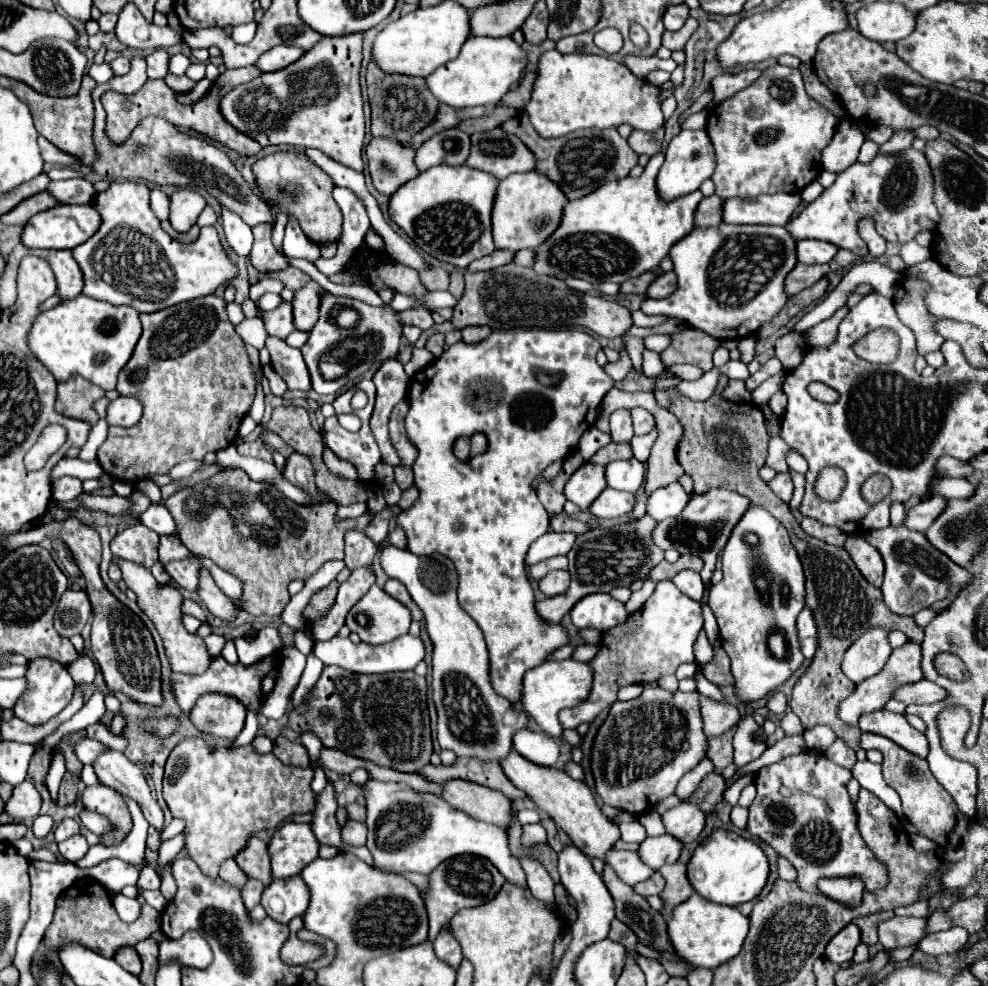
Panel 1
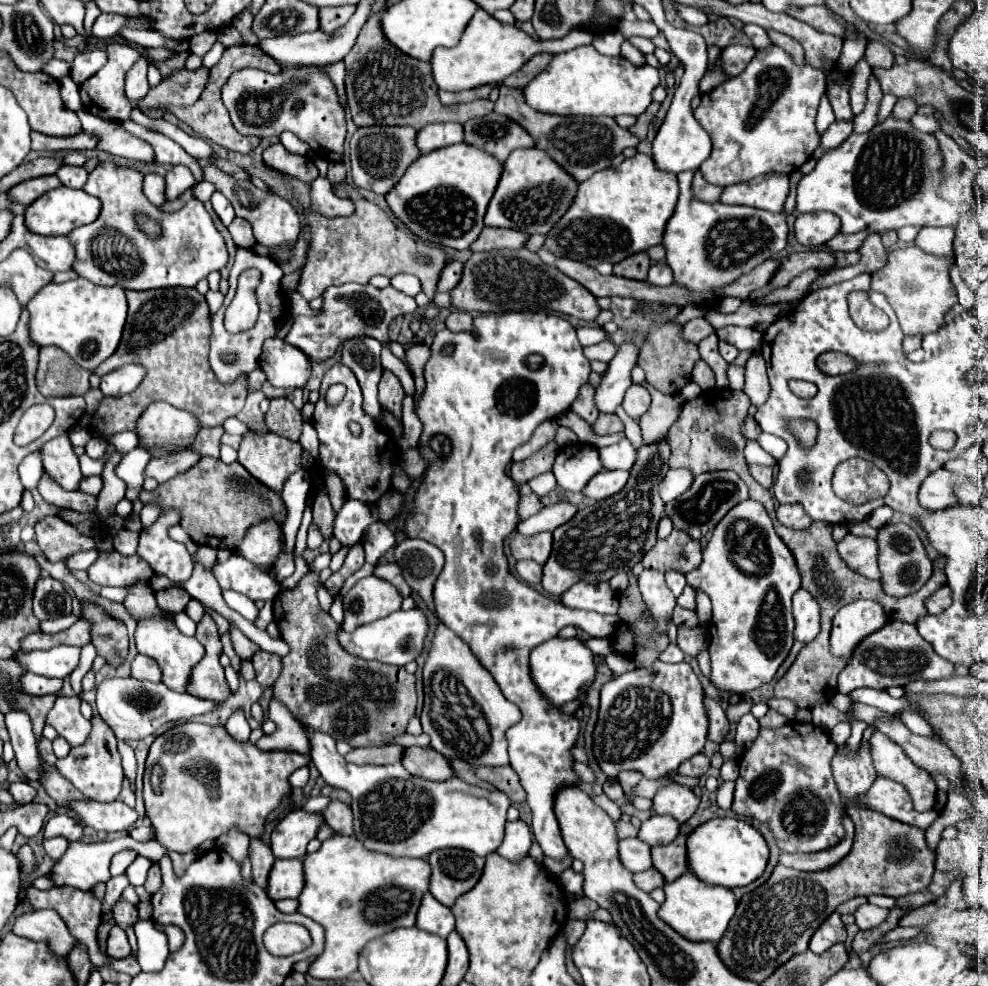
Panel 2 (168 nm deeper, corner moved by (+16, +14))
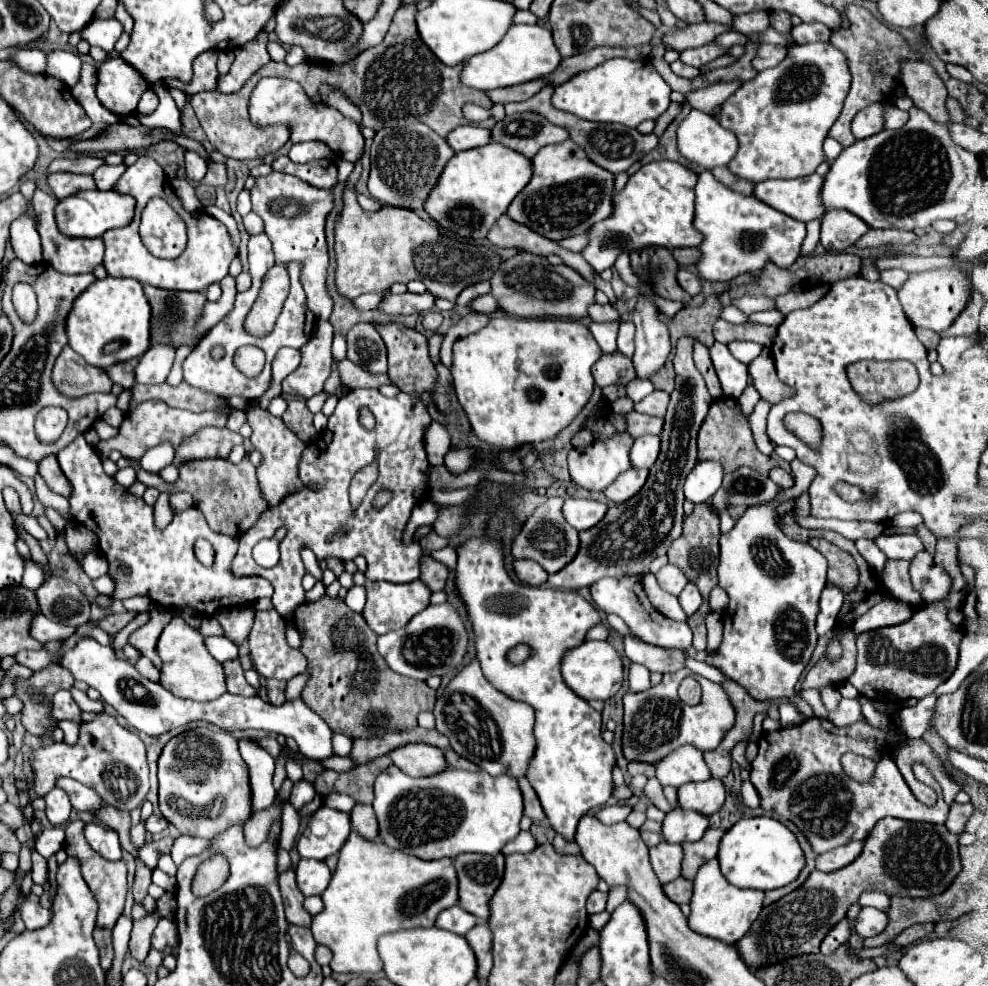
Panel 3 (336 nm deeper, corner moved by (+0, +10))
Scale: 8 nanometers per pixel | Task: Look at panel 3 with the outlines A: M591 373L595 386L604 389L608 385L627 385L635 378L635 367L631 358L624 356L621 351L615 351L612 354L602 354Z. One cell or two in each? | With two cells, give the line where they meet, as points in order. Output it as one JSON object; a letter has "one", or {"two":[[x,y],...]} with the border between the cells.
{"A":"one"}

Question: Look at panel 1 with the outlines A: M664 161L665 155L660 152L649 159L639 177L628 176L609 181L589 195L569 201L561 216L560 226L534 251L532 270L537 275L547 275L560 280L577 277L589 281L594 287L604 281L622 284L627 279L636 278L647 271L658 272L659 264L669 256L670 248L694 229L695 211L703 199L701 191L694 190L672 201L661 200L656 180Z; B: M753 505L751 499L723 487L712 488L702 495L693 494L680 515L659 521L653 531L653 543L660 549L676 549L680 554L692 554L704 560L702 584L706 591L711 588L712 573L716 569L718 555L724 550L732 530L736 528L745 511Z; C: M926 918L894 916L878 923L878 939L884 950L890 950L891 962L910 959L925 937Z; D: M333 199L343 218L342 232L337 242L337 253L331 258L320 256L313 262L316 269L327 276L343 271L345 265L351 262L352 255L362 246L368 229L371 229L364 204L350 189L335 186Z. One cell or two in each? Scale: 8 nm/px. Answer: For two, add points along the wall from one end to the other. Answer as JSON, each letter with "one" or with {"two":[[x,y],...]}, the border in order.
{"A":"one","B":"one","C":{"two":[[917,945],[915,943],[899,946],[890,951]]},"D":"one"}

